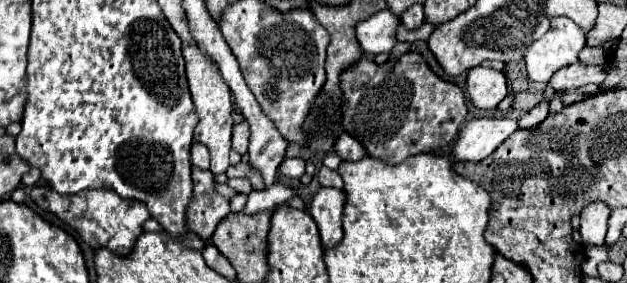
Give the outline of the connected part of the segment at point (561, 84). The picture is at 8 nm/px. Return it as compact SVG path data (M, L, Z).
M575 61L559 69L549 83L553 85L555 91L569 91L587 83L601 85L605 81L605 75L607 75L607 67L601 67L601 65L593 67L593 65L583 65L581 61Z

